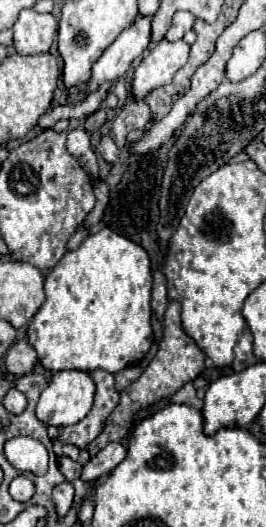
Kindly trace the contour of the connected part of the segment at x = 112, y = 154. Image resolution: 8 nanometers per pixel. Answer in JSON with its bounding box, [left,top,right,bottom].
[99,135,119,163]

